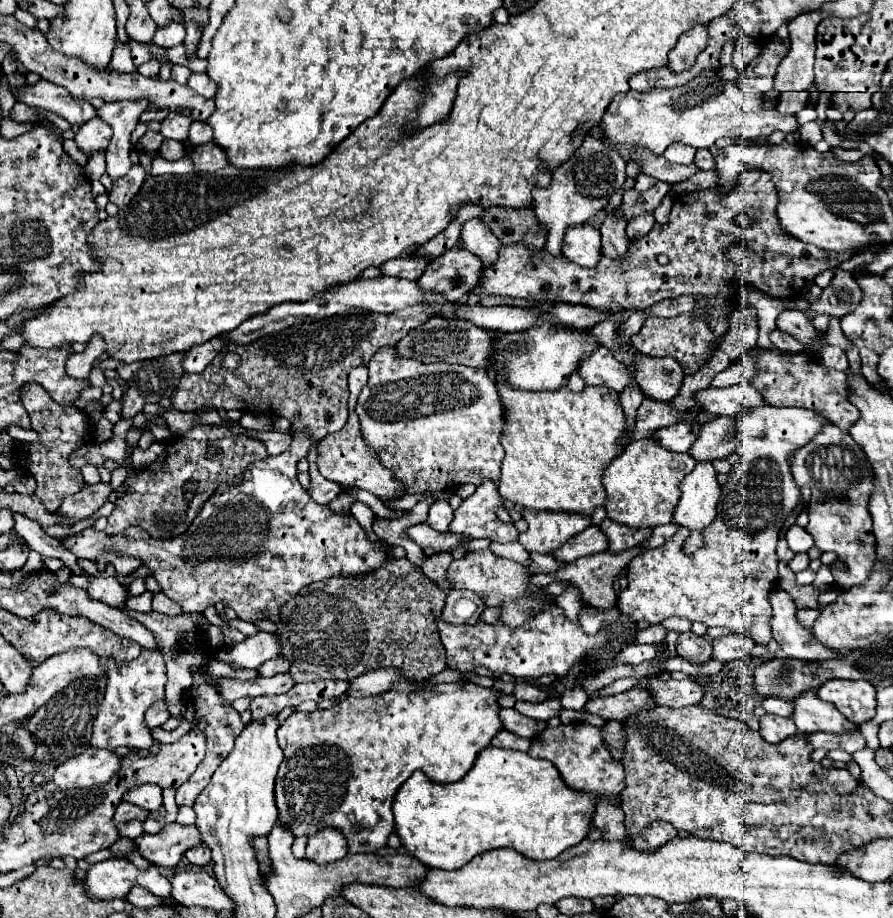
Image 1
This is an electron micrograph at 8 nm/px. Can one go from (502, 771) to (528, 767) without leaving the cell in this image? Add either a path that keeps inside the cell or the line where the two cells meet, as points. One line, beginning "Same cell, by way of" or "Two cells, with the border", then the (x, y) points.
Same cell, by way of (526, 768)

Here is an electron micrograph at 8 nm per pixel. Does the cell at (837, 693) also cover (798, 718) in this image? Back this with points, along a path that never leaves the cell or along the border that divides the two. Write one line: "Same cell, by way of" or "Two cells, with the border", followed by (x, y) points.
Two cells, with the border (816, 691), (817, 696), (821, 700), (835, 704), (837, 710), (843, 716), (846, 716), (852, 723), (859, 725)

